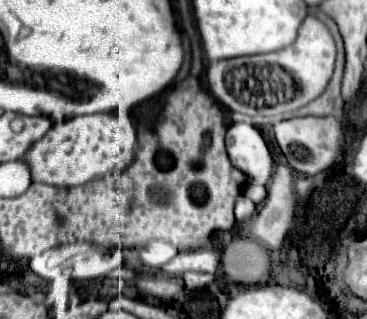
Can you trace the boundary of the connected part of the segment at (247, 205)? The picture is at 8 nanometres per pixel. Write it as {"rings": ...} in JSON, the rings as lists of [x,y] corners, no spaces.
{"rings":[[[242,194],[238,196],[234,208],[234,215],[237,221],[243,221],[249,218],[255,210],[256,206],[251,200],[244,198]]]}

